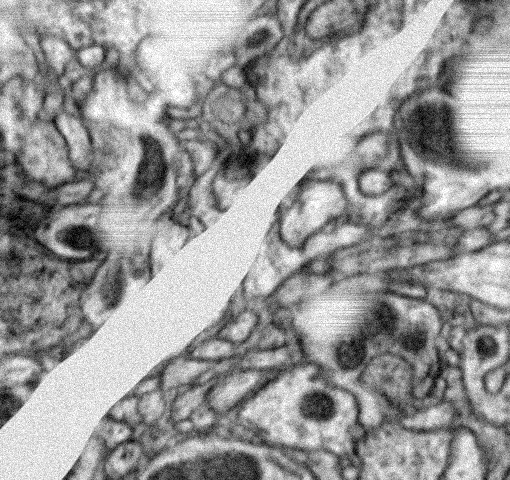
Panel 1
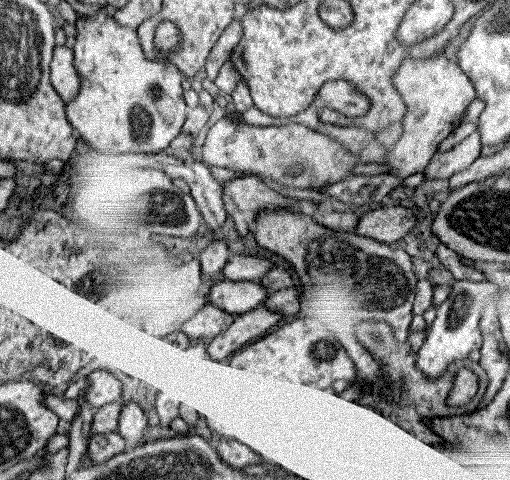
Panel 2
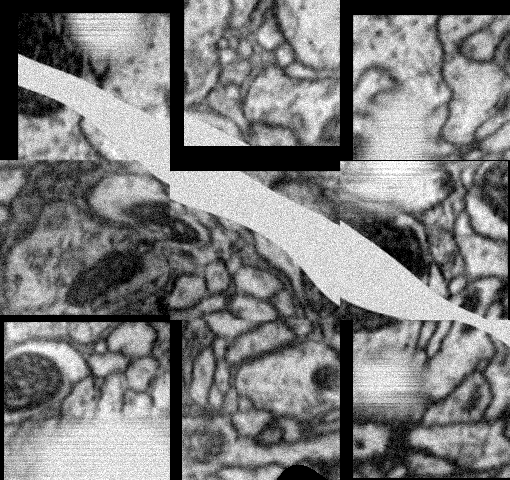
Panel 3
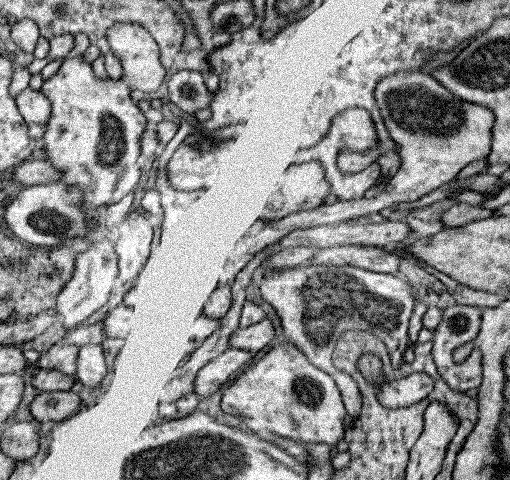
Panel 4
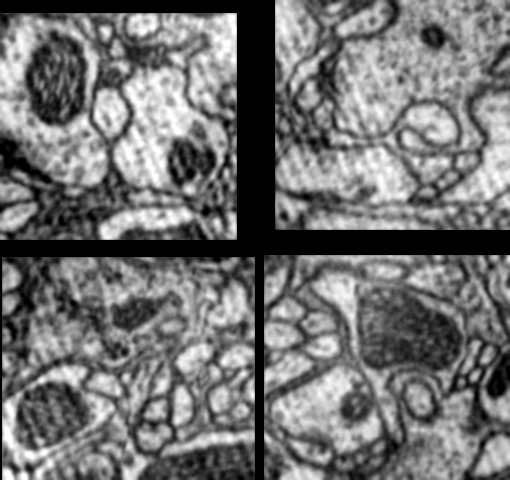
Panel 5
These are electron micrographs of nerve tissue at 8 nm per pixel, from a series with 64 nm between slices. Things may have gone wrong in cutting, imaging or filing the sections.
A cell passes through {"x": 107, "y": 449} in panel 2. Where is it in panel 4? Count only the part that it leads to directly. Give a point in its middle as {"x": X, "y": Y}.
{"x": 52, "y": 408}

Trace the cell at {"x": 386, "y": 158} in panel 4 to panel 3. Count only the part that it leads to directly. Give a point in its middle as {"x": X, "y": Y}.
{"x": 437, "y": 120}

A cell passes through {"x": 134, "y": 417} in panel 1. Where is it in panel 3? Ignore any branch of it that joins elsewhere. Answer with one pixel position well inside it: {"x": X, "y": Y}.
{"x": 132, "y": 336}

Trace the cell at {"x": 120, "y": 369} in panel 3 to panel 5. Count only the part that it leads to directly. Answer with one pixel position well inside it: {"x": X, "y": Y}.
{"x": 108, "y": 383}

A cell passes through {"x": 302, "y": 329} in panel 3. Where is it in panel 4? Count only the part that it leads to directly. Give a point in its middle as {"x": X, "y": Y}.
{"x": 256, "y": 337}

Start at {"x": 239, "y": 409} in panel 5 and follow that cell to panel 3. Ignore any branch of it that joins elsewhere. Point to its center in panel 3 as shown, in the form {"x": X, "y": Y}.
{"x": 223, "y": 374}

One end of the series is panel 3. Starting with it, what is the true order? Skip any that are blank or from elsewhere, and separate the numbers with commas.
3, 2, 5, 4, 1

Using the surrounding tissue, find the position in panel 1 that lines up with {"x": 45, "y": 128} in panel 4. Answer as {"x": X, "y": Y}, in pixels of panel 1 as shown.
{"x": 87, "y": 149}

